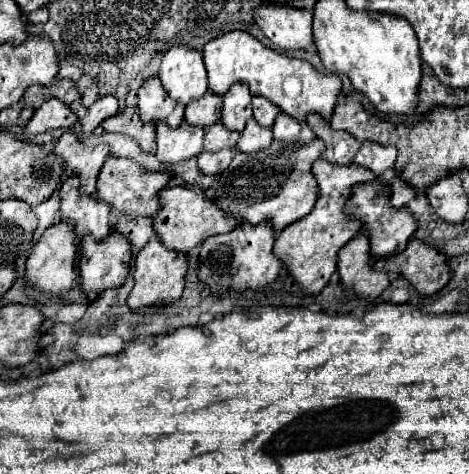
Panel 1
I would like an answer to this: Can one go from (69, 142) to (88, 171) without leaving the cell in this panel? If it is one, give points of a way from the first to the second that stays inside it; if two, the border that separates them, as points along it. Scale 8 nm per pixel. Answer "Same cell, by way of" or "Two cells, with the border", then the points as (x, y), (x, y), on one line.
Same cell, by way of (73, 156)

